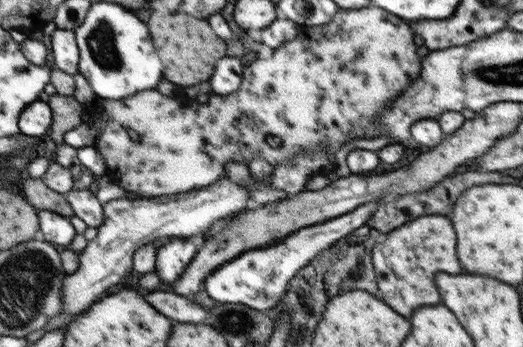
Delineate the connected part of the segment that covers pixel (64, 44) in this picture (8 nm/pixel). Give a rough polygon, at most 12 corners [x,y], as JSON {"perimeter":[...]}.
{"perimeter":[[56,29],[47,42],[55,67],[79,73],[74,30]]}

